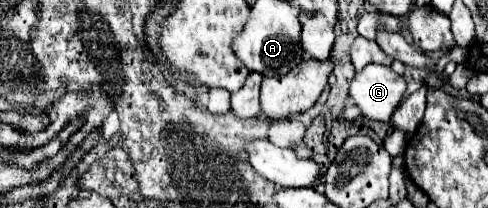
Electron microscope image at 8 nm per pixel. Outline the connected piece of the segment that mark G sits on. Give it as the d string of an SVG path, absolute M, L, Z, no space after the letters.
M367 65L363 71L355 73L349 87L349 97L361 109L361 115L387 125L403 93L403 77L385 65Z

